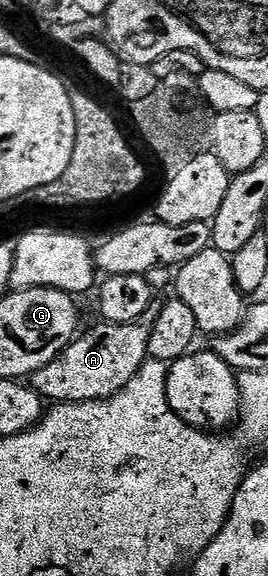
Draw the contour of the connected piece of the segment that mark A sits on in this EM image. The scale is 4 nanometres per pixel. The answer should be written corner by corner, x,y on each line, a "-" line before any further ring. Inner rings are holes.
146,320
136,321
133,325
108,325
98,323
91,330
80,332
71,344
53,359
53,363
45,363
41,371
31,374
29,384
39,392
40,397
47,403
70,403
72,401
108,401
117,391
121,391
141,371
141,367
149,360
149,335
151,326

